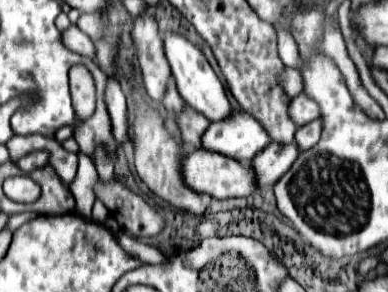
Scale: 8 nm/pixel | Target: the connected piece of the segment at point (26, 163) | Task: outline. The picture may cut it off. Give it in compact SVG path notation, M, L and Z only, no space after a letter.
M46 151L33 152L18 160L16 165L22 171L30 173L34 169L46 165L48 157L49 154Z

